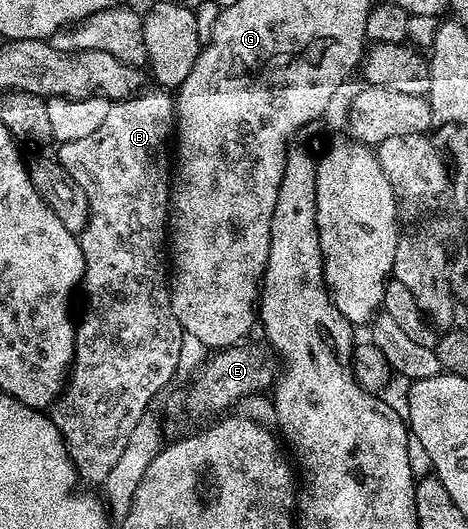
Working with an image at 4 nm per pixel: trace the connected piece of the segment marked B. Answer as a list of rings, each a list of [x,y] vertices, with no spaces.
[[[149,89],[141,90],[139,93],[132,95],[129,99],[115,100],[115,110],[110,113],[106,113],[106,122],[98,128],[95,133],[89,133],[86,137],[81,137],[79,141],[66,141],[59,144],[54,151],[54,157],[62,165],[64,172],[70,176],[82,189],[82,193],[86,193],[86,201],[88,202],[88,223],[85,225],[83,231],[80,232],[78,238],[80,241],[80,248],[82,249],[82,257],[84,258],[84,281],[82,284],[82,295],[84,291],[84,312],[79,312],[78,322],[76,323],[76,352],[72,358],[72,370],[69,371],[67,380],[64,385],[63,391],[60,392],[60,396],[57,397],[55,403],[50,408],[50,414],[54,425],[58,429],[58,433],[64,438],[64,444],[68,450],[68,455],[72,458],[72,463],[76,467],[76,474],[81,480],[84,479],[88,483],[96,483],[96,485],[103,485],[106,481],[106,477],[114,470],[114,465],[122,458],[122,453],[126,450],[127,443],[130,442],[130,433],[134,433],[134,425],[138,425],[140,418],[146,414],[149,414],[150,408],[148,407],[152,403],[152,398],[171,381],[172,378],[178,375],[178,353],[182,353],[182,341],[184,340],[184,330],[182,325],[178,325],[178,317],[174,317],[174,309],[172,308],[172,292],[170,290],[170,267],[166,262],[166,236],[169,234],[168,230],[168,212],[170,210],[170,140],[174,135],[174,124],[176,122],[176,104],[173,96],[169,94],[167,90],[155,89],[156,91],[148,91]]]

